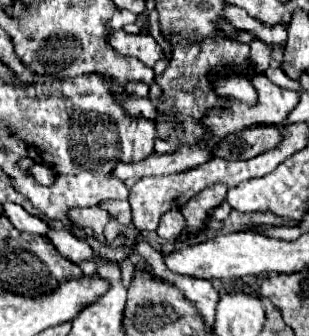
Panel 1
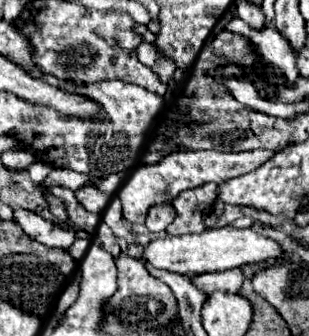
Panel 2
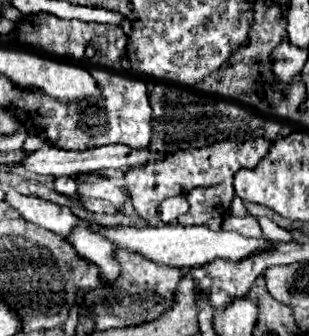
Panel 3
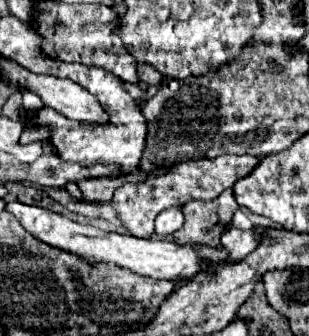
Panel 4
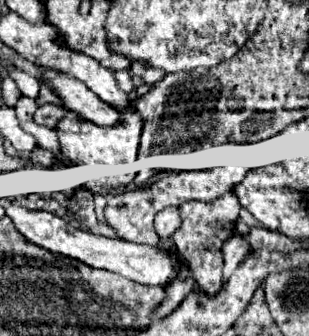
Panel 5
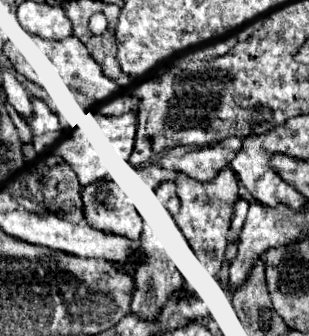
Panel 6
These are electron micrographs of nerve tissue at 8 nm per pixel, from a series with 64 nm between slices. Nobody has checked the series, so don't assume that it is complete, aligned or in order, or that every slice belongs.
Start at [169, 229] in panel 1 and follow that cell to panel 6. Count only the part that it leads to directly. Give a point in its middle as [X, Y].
[165, 194]

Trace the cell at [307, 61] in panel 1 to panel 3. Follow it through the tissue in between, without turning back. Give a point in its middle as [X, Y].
[300, 16]

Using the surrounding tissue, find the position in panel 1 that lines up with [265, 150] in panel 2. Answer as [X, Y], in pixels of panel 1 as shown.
[271, 154]

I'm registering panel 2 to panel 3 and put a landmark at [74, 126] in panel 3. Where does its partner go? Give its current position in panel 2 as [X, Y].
[88, 147]

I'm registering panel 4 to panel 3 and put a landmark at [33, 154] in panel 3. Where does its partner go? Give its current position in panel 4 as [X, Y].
[31, 163]

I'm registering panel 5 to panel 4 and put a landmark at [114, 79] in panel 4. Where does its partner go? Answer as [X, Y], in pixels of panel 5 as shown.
[113, 73]

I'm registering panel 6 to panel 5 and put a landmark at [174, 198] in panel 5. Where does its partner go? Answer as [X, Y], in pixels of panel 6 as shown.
[177, 178]

